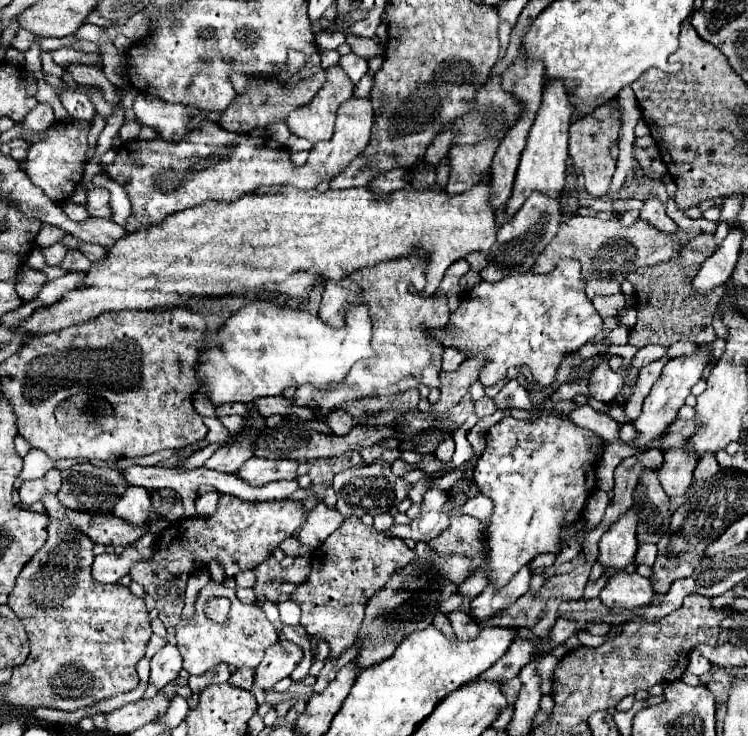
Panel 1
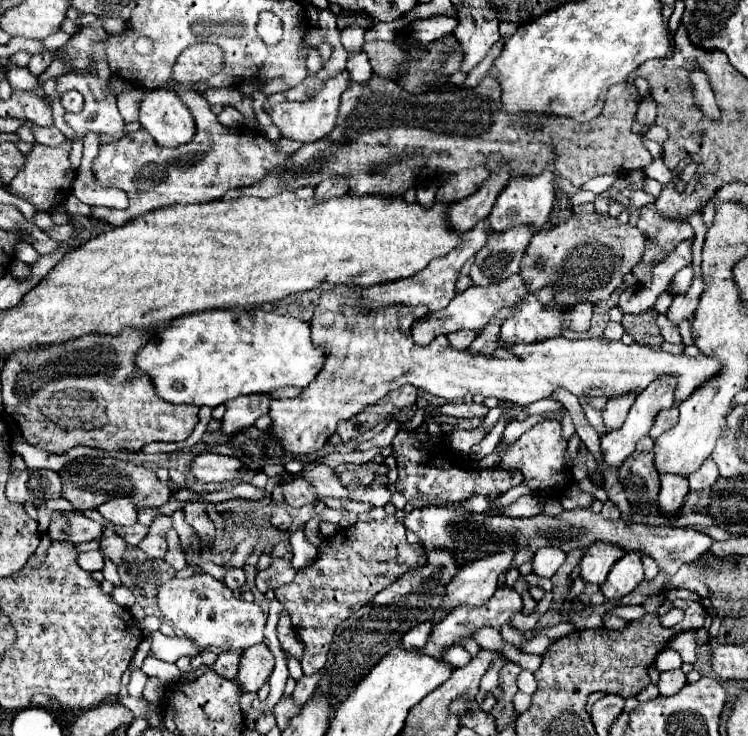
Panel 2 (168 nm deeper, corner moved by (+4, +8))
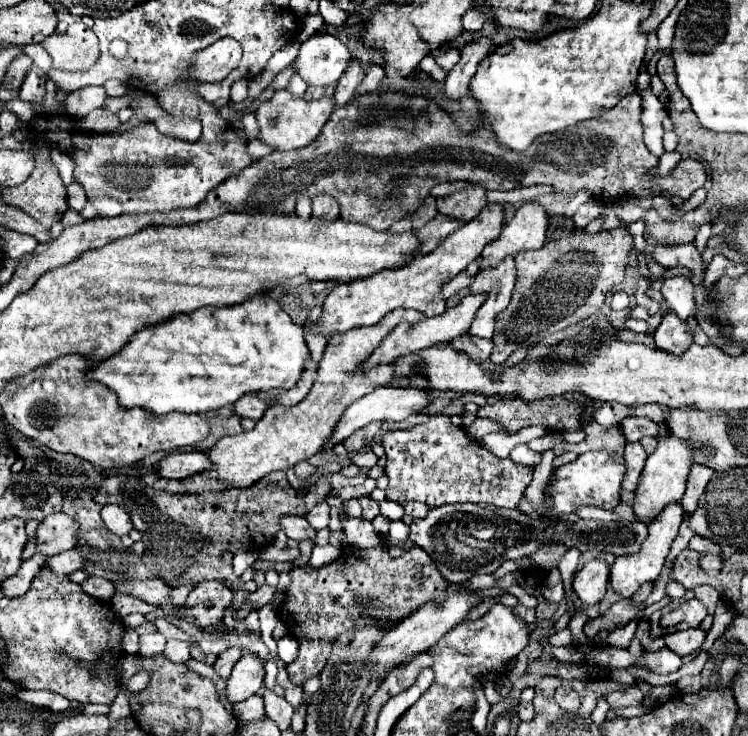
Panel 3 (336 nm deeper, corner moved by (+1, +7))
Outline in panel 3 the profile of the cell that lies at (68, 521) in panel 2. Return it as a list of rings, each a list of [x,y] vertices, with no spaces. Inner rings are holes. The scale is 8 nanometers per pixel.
[[[54,513],[52,517],[46,517],[44,521],[38,523],[36,553],[56,555],[56,553],[68,551],[76,547],[78,539],[80,539],[78,523],[64,513]]]

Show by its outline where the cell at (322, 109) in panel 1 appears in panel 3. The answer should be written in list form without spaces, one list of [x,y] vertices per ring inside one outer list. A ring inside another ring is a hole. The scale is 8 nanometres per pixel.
[[[278,89],[274,97],[266,103],[262,103],[256,109],[256,119],[258,119],[258,139],[272,147],[274,151],[292,151],[310,145],[318,135],[324,123],[328,121],[330,113],[334,111],[334,101],[332,97],[322,97],[316,101],[306,101],[304,97],[294,97],[286,89]]]

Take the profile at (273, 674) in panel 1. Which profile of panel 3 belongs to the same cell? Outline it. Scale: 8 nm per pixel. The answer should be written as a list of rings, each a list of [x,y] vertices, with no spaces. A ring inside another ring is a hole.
[[[244,655],[232,669],[228,681],[226,681],[226,699],[230,703],[240,703],[240,701],[246,701],[250,695],[256,695],[262,687],[262,681],[264,681],[264,663],[256,657],[256,655]]]

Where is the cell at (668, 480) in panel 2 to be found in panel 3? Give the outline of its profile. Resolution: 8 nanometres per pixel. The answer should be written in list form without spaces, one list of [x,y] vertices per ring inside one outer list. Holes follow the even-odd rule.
[[[668,505],[660,517],[656,517],[650,525],[648,525],[648,537],[646,541],[642,543],[642,549],[638,553],[632,553],[632,555],[626,555],[626,557],[618,557],[614,561],[614,565],[610,567],[610,585],[616,593],[620,593],[622,597],[632,597],[636,593],[636,589],[642,585],[642,583],[654,583],[660,575],[660,569],[666,561],[666,555],[670,553],[670,545],[678,533],[678,527],[684,519],[684,511],[680,505]]]

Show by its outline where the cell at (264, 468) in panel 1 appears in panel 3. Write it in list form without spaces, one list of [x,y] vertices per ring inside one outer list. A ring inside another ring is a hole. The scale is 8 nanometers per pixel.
[[[200,451],[170,453],[158,461],[156,473],[158,473],[158,477],[164,477],[164,479],[184,479],[184,477],[200,473],[208,467],[210,467],[210,463],[208,463],[206,453],[200,453]]]

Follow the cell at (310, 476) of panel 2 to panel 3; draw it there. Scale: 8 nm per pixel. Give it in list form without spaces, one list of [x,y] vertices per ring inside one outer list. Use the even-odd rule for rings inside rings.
[[[346,517],[346,519],[344,519],[344,533],[346,533],[348,545],[352,545],[352,547],[370,549],[370,547],[382,543],[382,537],[374,531],[372,523],[368,523],[368,521],[364,521],[364,519]]]

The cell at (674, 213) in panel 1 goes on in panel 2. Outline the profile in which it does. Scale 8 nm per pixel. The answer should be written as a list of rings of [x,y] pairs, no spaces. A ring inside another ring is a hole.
[[[653,160],[653,164],[649,164],[649,166],[645,168],[645,176],[655,178],[655,180],[661,182],[661,184],[669,184],[669,182],[673,180],[673,172],[671,172],[661,160]]]

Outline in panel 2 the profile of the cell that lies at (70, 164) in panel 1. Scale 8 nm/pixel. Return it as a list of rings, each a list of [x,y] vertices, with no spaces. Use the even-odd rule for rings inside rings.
[[[65,140],[59,146],[43,146],[43,144],[35,142],[31,146],[31,152],[25,158],[23,168],[11,180],[9,188],[13,188],[17,196],[21,196],[21,198],[29,200],[33,206],[37,206],[37,210],[51,212],[55,204],[63,202],[65,196],[71,194],[71,184],[75,180],[75,170],[69,162],[69,150],[71,150],[71,140]]]

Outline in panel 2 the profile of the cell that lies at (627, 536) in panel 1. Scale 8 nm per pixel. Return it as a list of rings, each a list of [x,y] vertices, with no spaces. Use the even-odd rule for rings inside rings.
[[[591,544],[591,546],[587,548],[583,560],[581,560],[581,578],[583,578],[585,582],[597,584],[597,586],[603,584],[605,578],[607,578],[607,574],[609,574],[609,570],[611,570],[611,566],[613,566],[621,556],[623,556],[621,548],[613,548],[611,544]]]

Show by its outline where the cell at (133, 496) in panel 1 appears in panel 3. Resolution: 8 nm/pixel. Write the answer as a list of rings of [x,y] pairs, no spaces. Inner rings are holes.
[[[104,505],[102,507],[102,521],[118,537],[128,535],[132,529],[132,521],[120,505]]]

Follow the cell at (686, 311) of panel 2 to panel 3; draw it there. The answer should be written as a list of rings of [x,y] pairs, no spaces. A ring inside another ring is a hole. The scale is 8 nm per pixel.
[[[676,313],[664,315],[662,323],[654,331],[654,343],[656,349],[666,349],[670,353],[684,353],[692,345],[692,335],[688,329],[688,323],[680,321]]]

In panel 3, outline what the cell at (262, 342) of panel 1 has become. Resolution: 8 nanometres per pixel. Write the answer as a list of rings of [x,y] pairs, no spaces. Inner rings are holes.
[[[266,293],[230,307],[200,307],[192,313],[178,313],[164,323],[144,327],[112,357],[88,371],[94,381],[104,383],[118,397],[120,407],[140,407],[156,415],[172,411],[206,413],[234,405],[244,393],[268,391],[270,387],[290,389],[298,383],[310,351],[304,341],[304,329],[290,321],[288,313]]]

